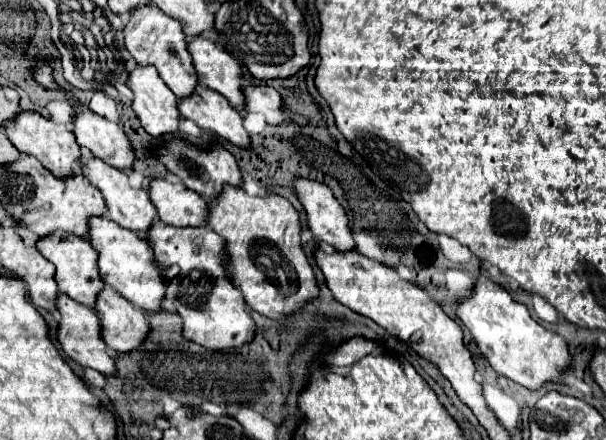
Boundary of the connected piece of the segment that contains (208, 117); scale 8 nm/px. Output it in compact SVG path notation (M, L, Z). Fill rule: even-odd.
M196 85L196 93L192 97L178 99L180 115L192 119L204 131L224 137L238 147L248 147L250 139L242 125L242 115L228 105L228 99L204 85Z

